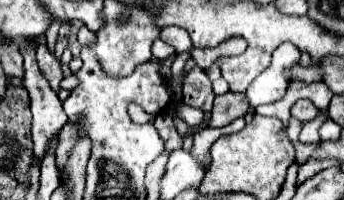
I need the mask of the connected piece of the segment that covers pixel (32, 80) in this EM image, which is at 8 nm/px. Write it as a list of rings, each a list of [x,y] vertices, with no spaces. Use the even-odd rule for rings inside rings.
[[[26,40],[20,44],[20,52],[24,56],[24,88],[30,92],[32,100],[32,138],[34,138],[34,154],[38,156],[38,164],[42,164],[48,144],[56,132],[66,126],[66,114],[62,112],[62,102],[58,94],[48,86],[46,78],[38,70],[34,58],[34,40]]]

